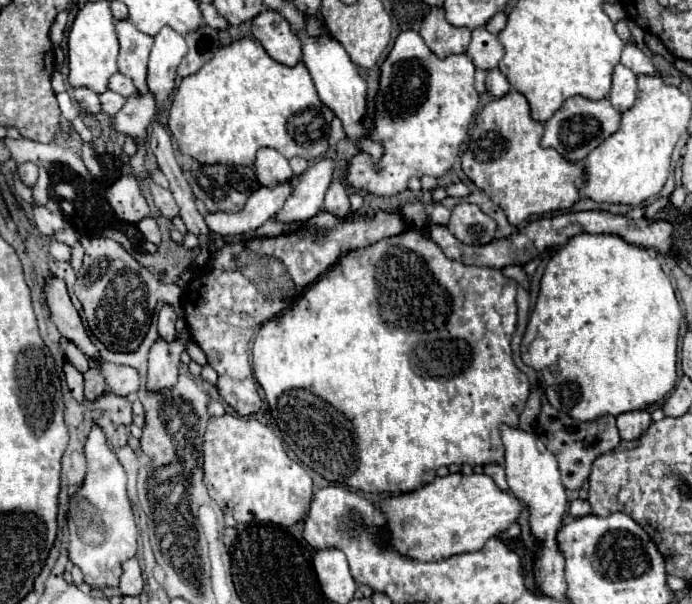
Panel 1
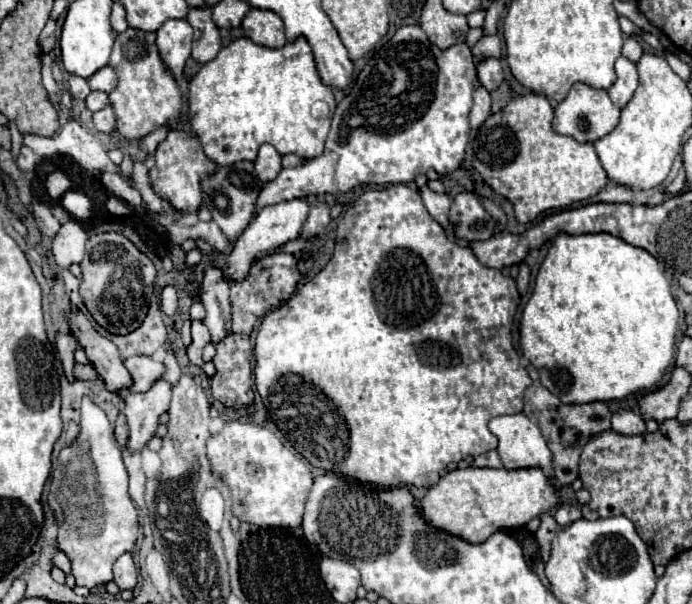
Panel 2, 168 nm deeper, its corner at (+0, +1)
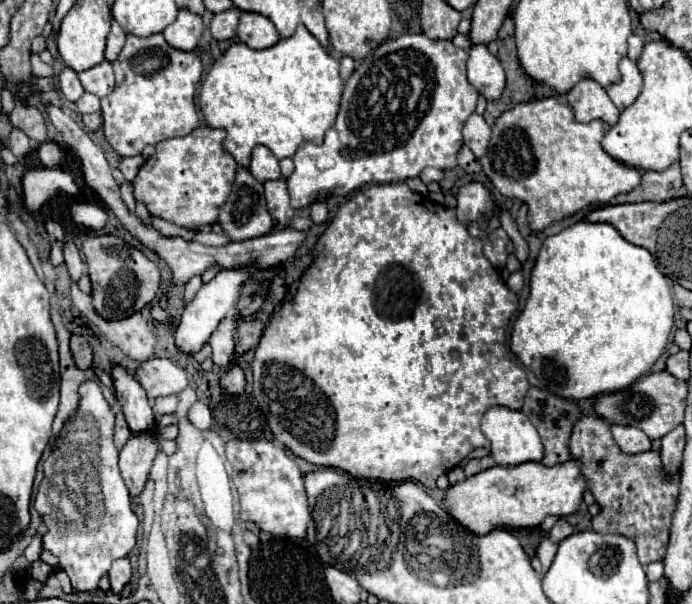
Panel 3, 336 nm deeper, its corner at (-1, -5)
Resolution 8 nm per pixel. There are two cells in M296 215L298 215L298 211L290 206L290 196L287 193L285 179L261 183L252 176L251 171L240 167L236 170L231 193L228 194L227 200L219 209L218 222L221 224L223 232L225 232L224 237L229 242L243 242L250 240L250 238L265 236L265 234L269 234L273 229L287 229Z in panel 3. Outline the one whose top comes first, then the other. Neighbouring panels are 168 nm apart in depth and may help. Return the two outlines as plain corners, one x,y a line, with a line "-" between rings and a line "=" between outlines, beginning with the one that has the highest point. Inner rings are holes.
240,167
236,170
231,193
228,194
227,200
219,209
218,222
225,232
224,237
229,242
243,242
250,240
250,238
265,236
265,234
269,234
273,229
276,229
274,220
267,211
263,183
255,179
248,169
=
274,180
263,183
267,211
272,216
276,229
287,229
298,215
298,211
290,206
290,196
287,193
286,180

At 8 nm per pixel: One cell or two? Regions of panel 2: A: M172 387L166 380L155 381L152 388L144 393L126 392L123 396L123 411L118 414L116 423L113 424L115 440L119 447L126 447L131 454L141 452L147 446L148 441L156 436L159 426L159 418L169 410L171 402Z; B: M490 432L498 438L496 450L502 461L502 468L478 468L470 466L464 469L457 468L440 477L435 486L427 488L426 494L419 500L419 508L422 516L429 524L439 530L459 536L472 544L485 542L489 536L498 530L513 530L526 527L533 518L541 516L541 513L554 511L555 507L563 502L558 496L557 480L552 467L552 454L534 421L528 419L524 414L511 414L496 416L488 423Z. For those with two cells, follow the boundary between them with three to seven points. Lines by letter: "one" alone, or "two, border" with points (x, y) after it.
A: two, border (122, 411), (128, 429), (126, 446)
B: two, border (502, 467), (507, 469), (539, 467), (547, 479), (557, 485)

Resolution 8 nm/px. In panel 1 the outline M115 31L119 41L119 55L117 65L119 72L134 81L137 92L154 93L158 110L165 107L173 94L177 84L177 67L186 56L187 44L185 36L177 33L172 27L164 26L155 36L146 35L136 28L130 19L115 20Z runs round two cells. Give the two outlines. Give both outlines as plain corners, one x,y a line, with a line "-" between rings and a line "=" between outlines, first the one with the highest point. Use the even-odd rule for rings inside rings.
130,19
115,20
115,31
119,41
117,65
119,72
134,81
137,92
146,93
147,61
154,39
136,28
=
164,26
153,36
154,46
147,61
147,88
157,99
158,110
165,107
177,84
177,67
186,56
185,36

